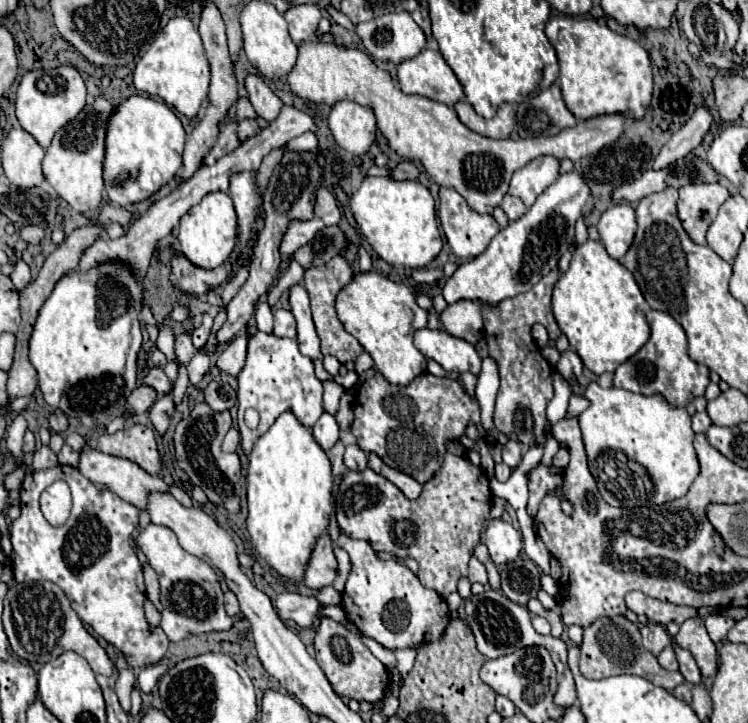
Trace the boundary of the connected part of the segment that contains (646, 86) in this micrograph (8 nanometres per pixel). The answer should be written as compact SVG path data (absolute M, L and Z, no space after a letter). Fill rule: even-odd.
M552 17L546 25L546 37L556 49L560 61L560 89L566 107L576 119L600 115L626 115L642 121L654 89L652 63L648 53L632 39L598 25L584 17Z

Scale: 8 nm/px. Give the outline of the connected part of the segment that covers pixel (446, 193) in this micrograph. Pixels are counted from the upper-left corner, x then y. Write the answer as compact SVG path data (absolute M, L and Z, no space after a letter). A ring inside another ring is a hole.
M440 189L438 217L450 249L460 259L472 259L484 253L490 239L500 231L492 215L472 211L454 189Z

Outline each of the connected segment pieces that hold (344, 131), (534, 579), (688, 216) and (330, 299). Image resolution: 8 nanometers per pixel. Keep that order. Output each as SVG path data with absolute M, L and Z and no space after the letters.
M340 101L328 115L328 127L340 149L362 157L376 139L376 119L372 109L352 101Z
M522 553L516 561L504 565L500 569L500 577L502 577L502 593L510 601L520 605L526 605L526 601L536 597L540 589L538 567L526 553Z
M690 183L680 187L678 217L694 243L706 245L706 229L728 197L730 193L722 183Z
M336 255L334 259L330 259L326 265L320 265L320 267L310 267L306 269L306 289L310 293L310 305L312 305L312 319L314 319L314 325L316 325L316 333L320 337L320 347L322 347L322 353L330 353L334 355L340 363L350 363L350 361L356 361L362 353L364 353L364 347L358 343L356 337L352 337L342 321L338 319L336 315L336 309L334 309L334 303L336 303L336 295L348 285L352 283L354 279L354 269L350 265L350 261L342 255Z

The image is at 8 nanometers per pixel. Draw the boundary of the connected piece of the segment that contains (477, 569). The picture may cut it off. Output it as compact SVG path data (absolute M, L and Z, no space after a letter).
M472 557L468 564L468 579L474 583L474 581L478 581L478 583L482 583L482 585L486 585L488 583L488 577L486 577L486 569L484 569L484 565L476 559L476 557Z

